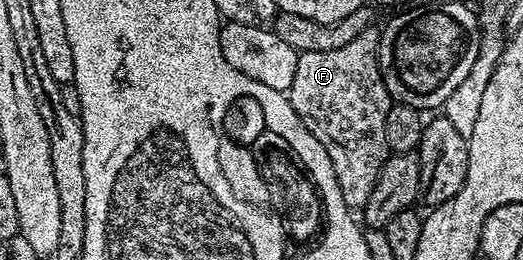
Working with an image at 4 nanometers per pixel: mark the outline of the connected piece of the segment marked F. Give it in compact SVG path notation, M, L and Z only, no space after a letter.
M371 26L338 49L324 53L301 52L298 70L294 70L294 82L288 87L286 95L304 123L316 131L318 142L322 142L326 154L330 154L332 169L340 187L339 195L344 196L349 204L345 205L352 210L363 209L384 168L384 161L390 155L386 142L386 114L392 109L394 101L380 73L380 32Z

